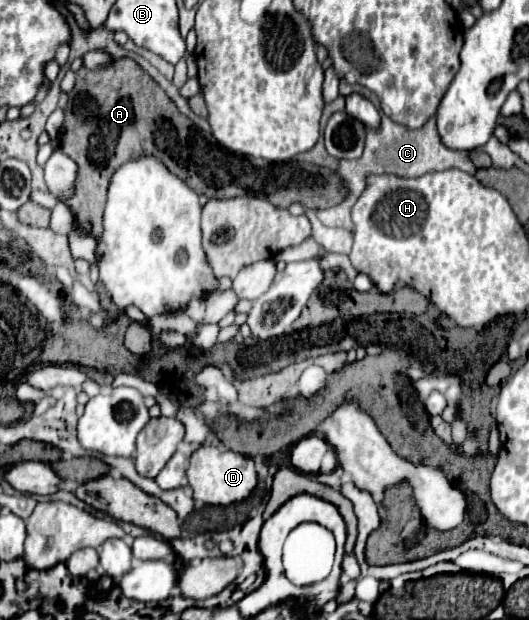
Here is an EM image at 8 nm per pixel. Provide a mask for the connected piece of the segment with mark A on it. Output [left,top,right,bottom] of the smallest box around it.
[60,58,346,238]

